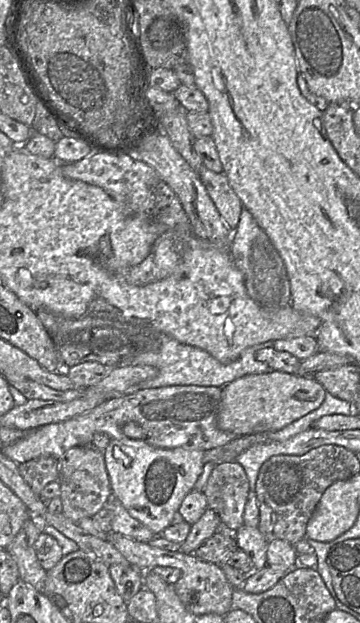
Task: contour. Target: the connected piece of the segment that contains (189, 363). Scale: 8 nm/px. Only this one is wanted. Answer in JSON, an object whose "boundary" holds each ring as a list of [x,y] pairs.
{"boundary":[[[156,332],[156,338],[159,340],[159,348],[155,347],[145,351],[139,351],[129,362],[110,366],[110,369],[113,369],[115,367],[148,365],[158,369],[158,374],[154,378],[133,386],[126,391],[126,394],[134,393],[140,389],[173,385],[223,387],[247,375],[270,373],[273,371],[265,362],[256,360],[256,352],[262,348],[273,347],[273,342],[266,342],[249,347],[241,353],[237,360],[228,364],[223,364],[205,350],[180,343],[166,334]]]}

